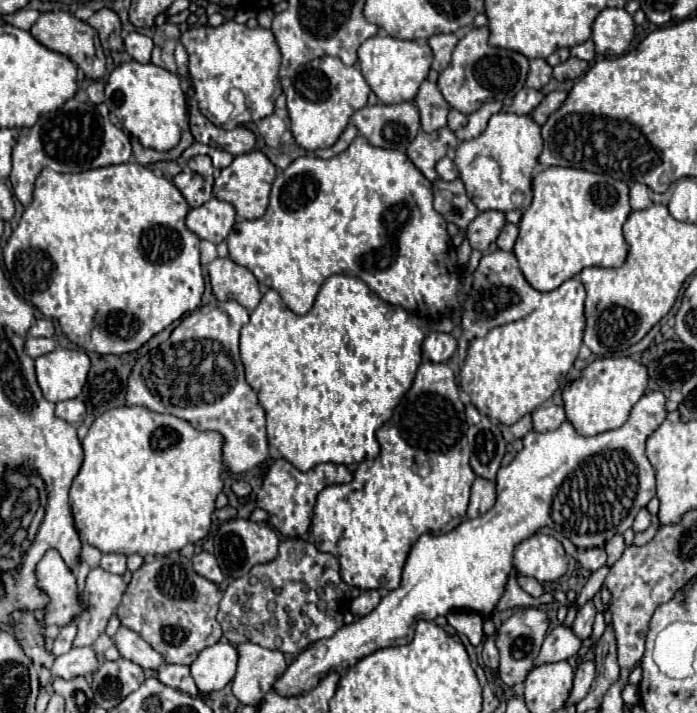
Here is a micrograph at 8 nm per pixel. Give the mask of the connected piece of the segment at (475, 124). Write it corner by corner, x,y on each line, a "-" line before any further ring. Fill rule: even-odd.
501,101
489,102
489,104
481,106
477,112
473,112
473,114
469,116
469,124
467,124
467,126
465,126
465,128
459,128
459,130
455,132
457,138
459,138
459,140
471,140
471,138
479,136
479,134
485,130
489,118
491,118
493,114
497,114
501,108
503,108

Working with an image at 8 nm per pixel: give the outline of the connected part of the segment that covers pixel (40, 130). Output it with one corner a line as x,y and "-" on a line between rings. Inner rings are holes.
67,100
59,110
41,116
33,128
23,128
13,148
13,170
11,186
17,200
29,206
33,198
33,184
41,168
51,166
63,174
77,174
91,168
103,168
111,164
125,164
131,158
131,142
123,128
105,120
93,104

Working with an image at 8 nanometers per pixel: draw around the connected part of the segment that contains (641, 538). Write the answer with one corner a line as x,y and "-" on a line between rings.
655,514
652,516
651,525
645,532
635,533
633,545
642,546
643,544
646,544
647,542
651,541
659,527
659,518
658,515

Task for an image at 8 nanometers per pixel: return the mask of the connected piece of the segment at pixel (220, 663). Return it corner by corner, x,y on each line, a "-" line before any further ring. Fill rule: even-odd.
217,642
205,648
191,664
191,676
205,694
225,688
237,670
239,652
231,642

